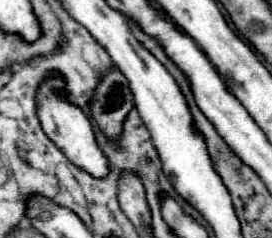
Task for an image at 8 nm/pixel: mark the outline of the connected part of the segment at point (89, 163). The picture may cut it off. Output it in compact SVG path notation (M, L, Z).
M52 71L50 77L46 77L38 85L38 89L36 89L36 115L42 123L44 133L66 153L66 157L74 165L78 165L80 169L88 171L94 177L104 177L108 173L108 159L104 157L104 153L96 145L92 125L90 125L88 117L84 115L84 111L78 105L68 101L66 83L58 71Z

